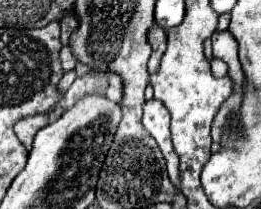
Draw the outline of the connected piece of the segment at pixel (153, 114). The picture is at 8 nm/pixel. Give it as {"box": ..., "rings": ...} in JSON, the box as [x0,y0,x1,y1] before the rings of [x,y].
{"box":[143,98,179,184],"rings":[[[151,98],[145,102],[143,106],[143,126],[145,130],[157,140],[165,160],[167,160],[167,170],[169,170],[169,176],[171,180],[177,184],[179,182],[179,158],[171,146],[171,134],[169,134],[169,114],[167,114],[167,108]]]}

